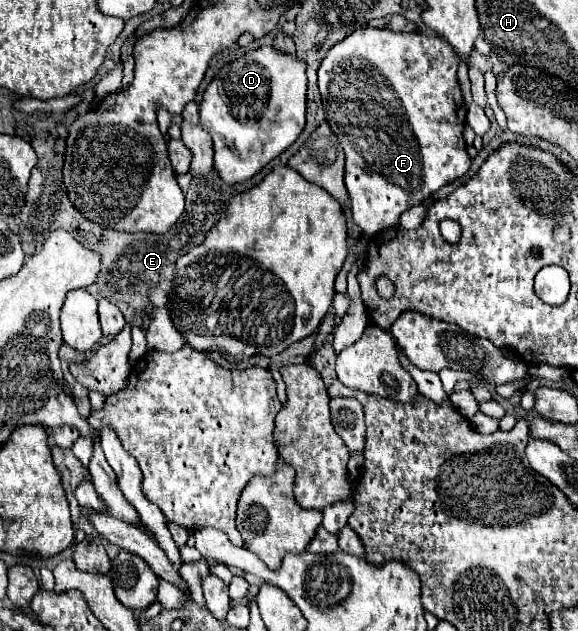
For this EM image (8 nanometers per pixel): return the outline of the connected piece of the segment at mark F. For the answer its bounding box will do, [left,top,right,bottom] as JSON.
[319,27,471,239]

